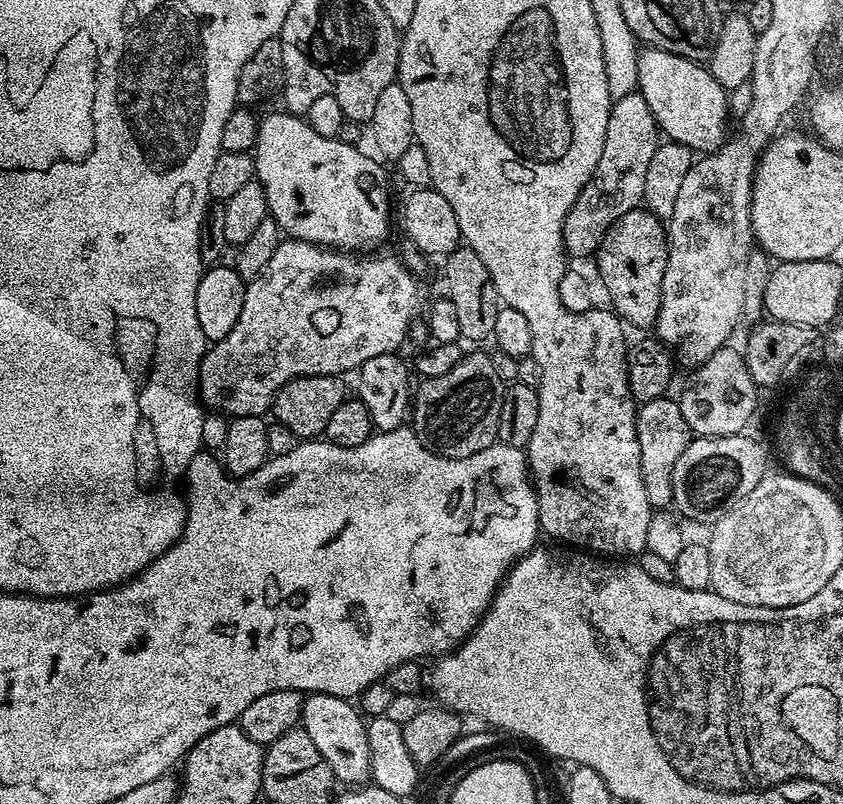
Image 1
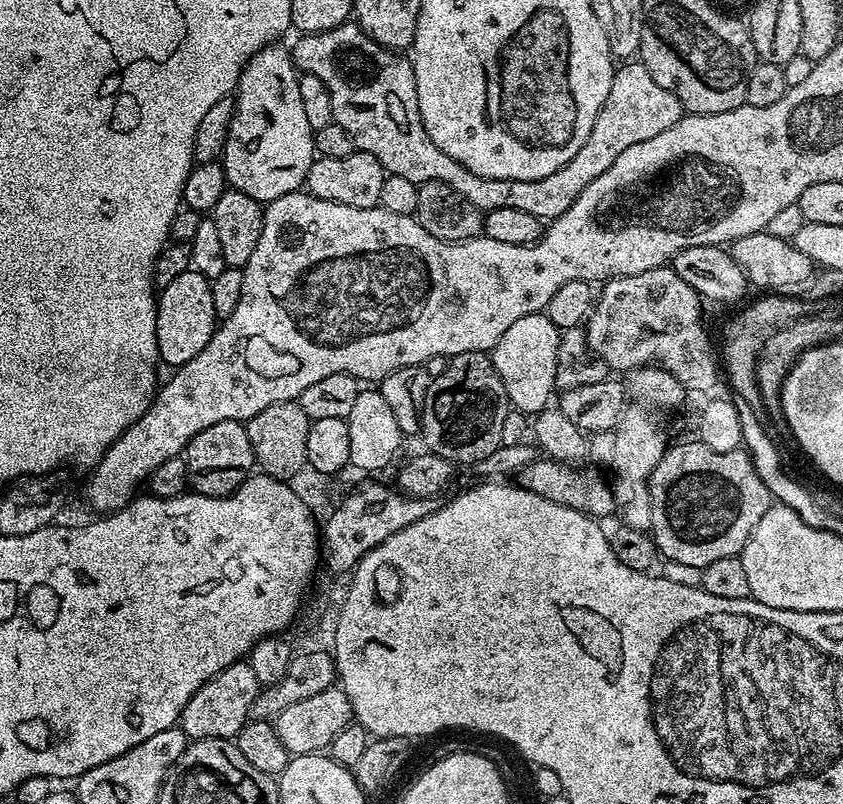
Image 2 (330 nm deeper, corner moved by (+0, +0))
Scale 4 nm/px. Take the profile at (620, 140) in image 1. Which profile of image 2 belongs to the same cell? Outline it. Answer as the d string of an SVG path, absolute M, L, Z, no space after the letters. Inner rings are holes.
M345 22L336 28L331 28L325 32L309 32L299 37L296 48L291 49L293 61L301 73L319 78L326 85L326 90L330 94L330 102L332 103L332 119L335 123L342 126L342 130L346 130L346 134L350 134L353 145L359 151L370 154L374 158L378 158L378 162L384 168L385 173L398 178L410 178L410 182L414 182L417 186L426 182L442 182L446 186L450 186L450 190L454 190L454 194L462 194L462 198L466 198L466 202L470 202L470 206L474 206L481 214L487 214L494 210L522 210L526 214L534 214L542 222L551 222L557 220L562 214L566 214L566 210L570 210L570 206L574 206L574 202L582 194L582 190L586 190L588 186L596 178L602 174L606 174L606 170L610 170L610 166L614 166L618 156L622 154L622 150L630 150L630 146L634 146L637 142L646 142L646 138L654 138L654 134L662 134L662 130L670 130L670 126L674 126L674 122L678 122L680 117L685 115L685 110L678 102L678 98L670 90L662 90L662 86L658 86L658 82L654 82L654 78L650 78L650 70L646 70L646 66L639 62L624 62L624 64L615 69L610 82L610 94L606 98L606 102L602 106L602 110L598 110L598 118L594 118L594 130L590 130L590 138L586 138L586 146L582 146L582 150L578 150L578 154L574 158L570 158L570 162L566 162L566 166L562 166L562 170L554 170L554 174L550 174L546 178L538 178L534 182L518 182L517 180L499 180L498 178L482 178L478 174L474 174L470 170L466 170L466 166L462 166L462 162L454 162L454 158L450 158L450 154L442 154L442 150L438 150L438 146L434 146L434 142L430 142L430 134L426 134L426 126L420 117L418 110L418 90L414 82L414 70L412 69L411 59L407 55L401 54L399 51L391 48L383 48L376 40L371 40L368 35L360 29L359 23Z

